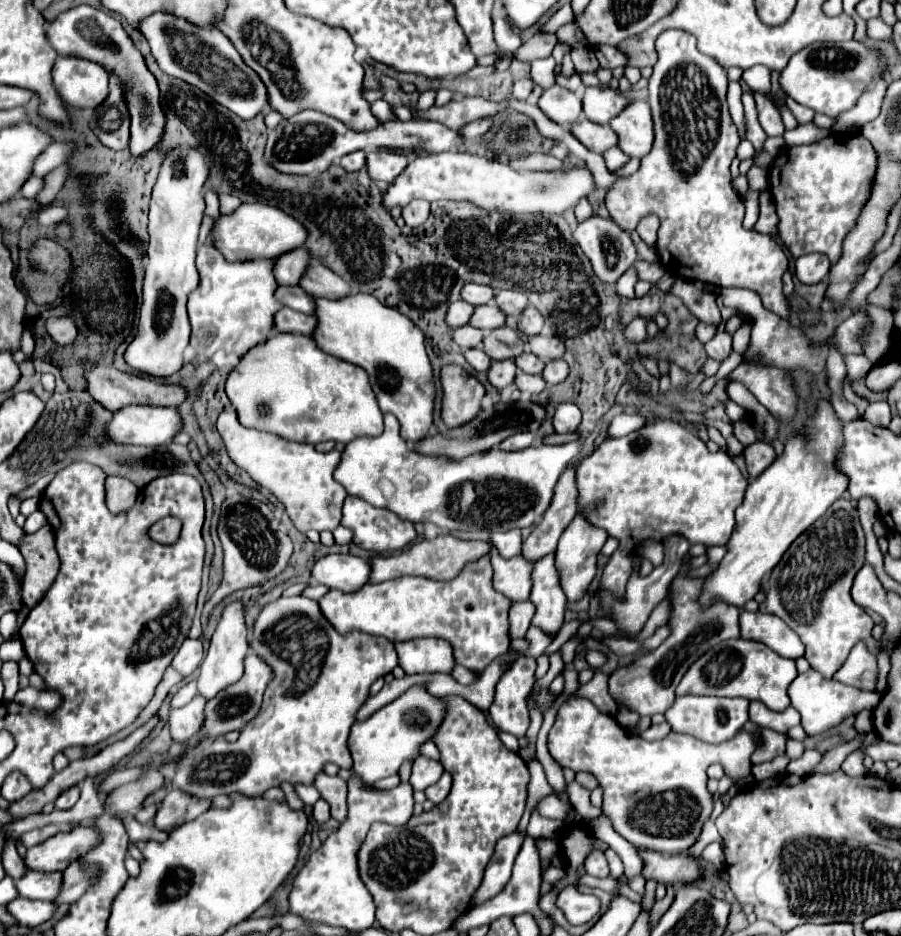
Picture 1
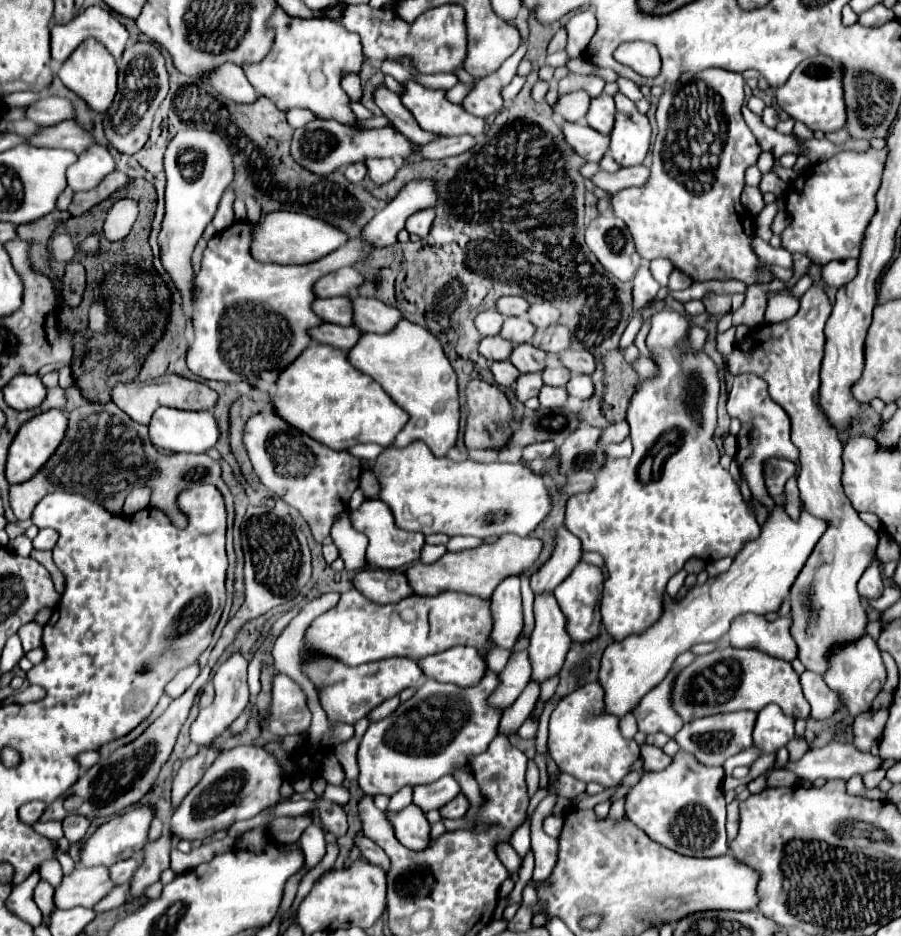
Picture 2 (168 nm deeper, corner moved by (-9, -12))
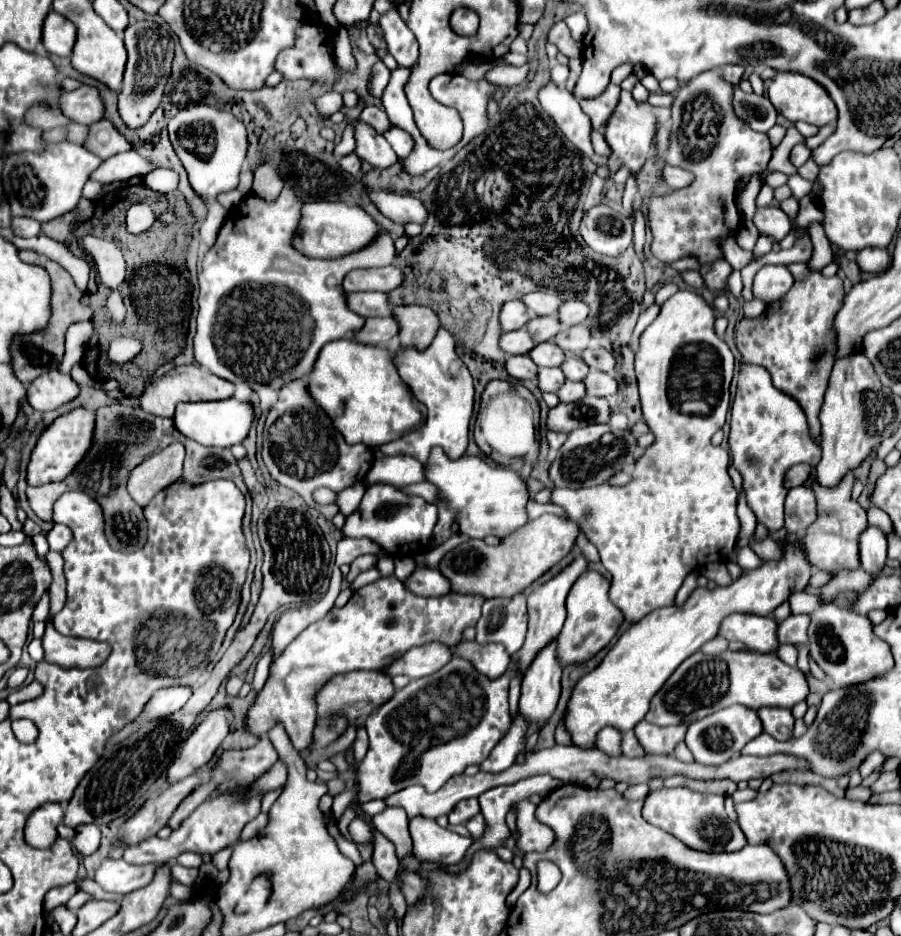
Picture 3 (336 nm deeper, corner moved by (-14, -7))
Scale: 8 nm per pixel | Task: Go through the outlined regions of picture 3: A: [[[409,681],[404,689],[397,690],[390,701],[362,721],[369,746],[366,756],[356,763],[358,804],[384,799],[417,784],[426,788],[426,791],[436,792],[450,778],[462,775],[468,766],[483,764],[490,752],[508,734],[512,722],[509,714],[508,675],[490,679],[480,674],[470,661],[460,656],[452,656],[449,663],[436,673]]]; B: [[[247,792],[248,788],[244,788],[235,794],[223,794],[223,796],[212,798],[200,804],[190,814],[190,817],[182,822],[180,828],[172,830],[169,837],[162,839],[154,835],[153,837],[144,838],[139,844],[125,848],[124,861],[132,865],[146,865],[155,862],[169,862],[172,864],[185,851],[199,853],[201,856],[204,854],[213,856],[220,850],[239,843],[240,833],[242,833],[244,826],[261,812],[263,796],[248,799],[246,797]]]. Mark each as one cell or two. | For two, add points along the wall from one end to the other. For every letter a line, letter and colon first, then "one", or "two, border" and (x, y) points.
A: one
B: one

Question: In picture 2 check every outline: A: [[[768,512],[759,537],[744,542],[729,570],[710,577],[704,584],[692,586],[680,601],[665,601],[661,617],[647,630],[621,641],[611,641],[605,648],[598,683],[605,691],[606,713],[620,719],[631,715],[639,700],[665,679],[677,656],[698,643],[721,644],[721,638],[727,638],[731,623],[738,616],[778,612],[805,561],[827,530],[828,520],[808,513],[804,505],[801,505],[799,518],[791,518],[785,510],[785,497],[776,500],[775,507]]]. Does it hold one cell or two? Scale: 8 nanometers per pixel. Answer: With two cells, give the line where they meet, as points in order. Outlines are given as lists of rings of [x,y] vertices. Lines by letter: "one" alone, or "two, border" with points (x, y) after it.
A: one

